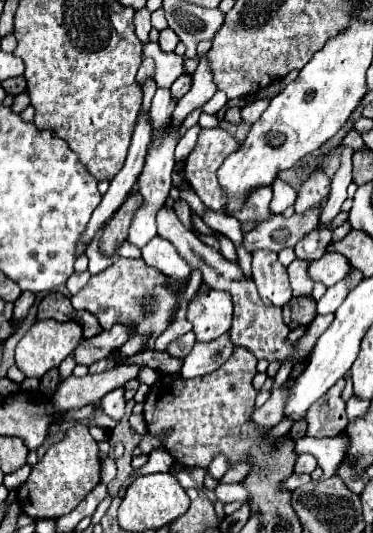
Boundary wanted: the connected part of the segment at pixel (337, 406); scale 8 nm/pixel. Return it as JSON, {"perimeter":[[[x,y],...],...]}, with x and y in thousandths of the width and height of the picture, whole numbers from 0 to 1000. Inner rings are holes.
{"perimeter":[[[912,709],[912,717],[901,717],[901,724],[890,724],[890,732],[879,732],[879,739],[869,739],[869,747],[858,747],[858,754],[836,762],[836,769],[826,769],[820,818],[874,822],[917,814],[917,807],[933,795],[917,732],[922,732],[922,709]]]}

